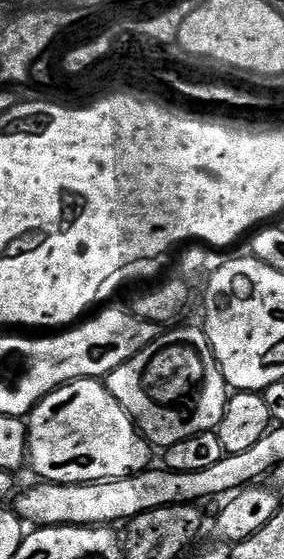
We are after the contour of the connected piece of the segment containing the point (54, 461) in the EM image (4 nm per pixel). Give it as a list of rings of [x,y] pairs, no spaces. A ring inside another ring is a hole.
[[[83,377],[71,381],[60,389],[46,395],[26,418],[28,430],[28,461],[30,469],[37,473],[39,480],[53,485],[89,485],[95,481],[117,481],[135,473],[143,473],[153,464],[153,446],[147,437],[136,427],[122,403],[114,399],[103,380]]]

